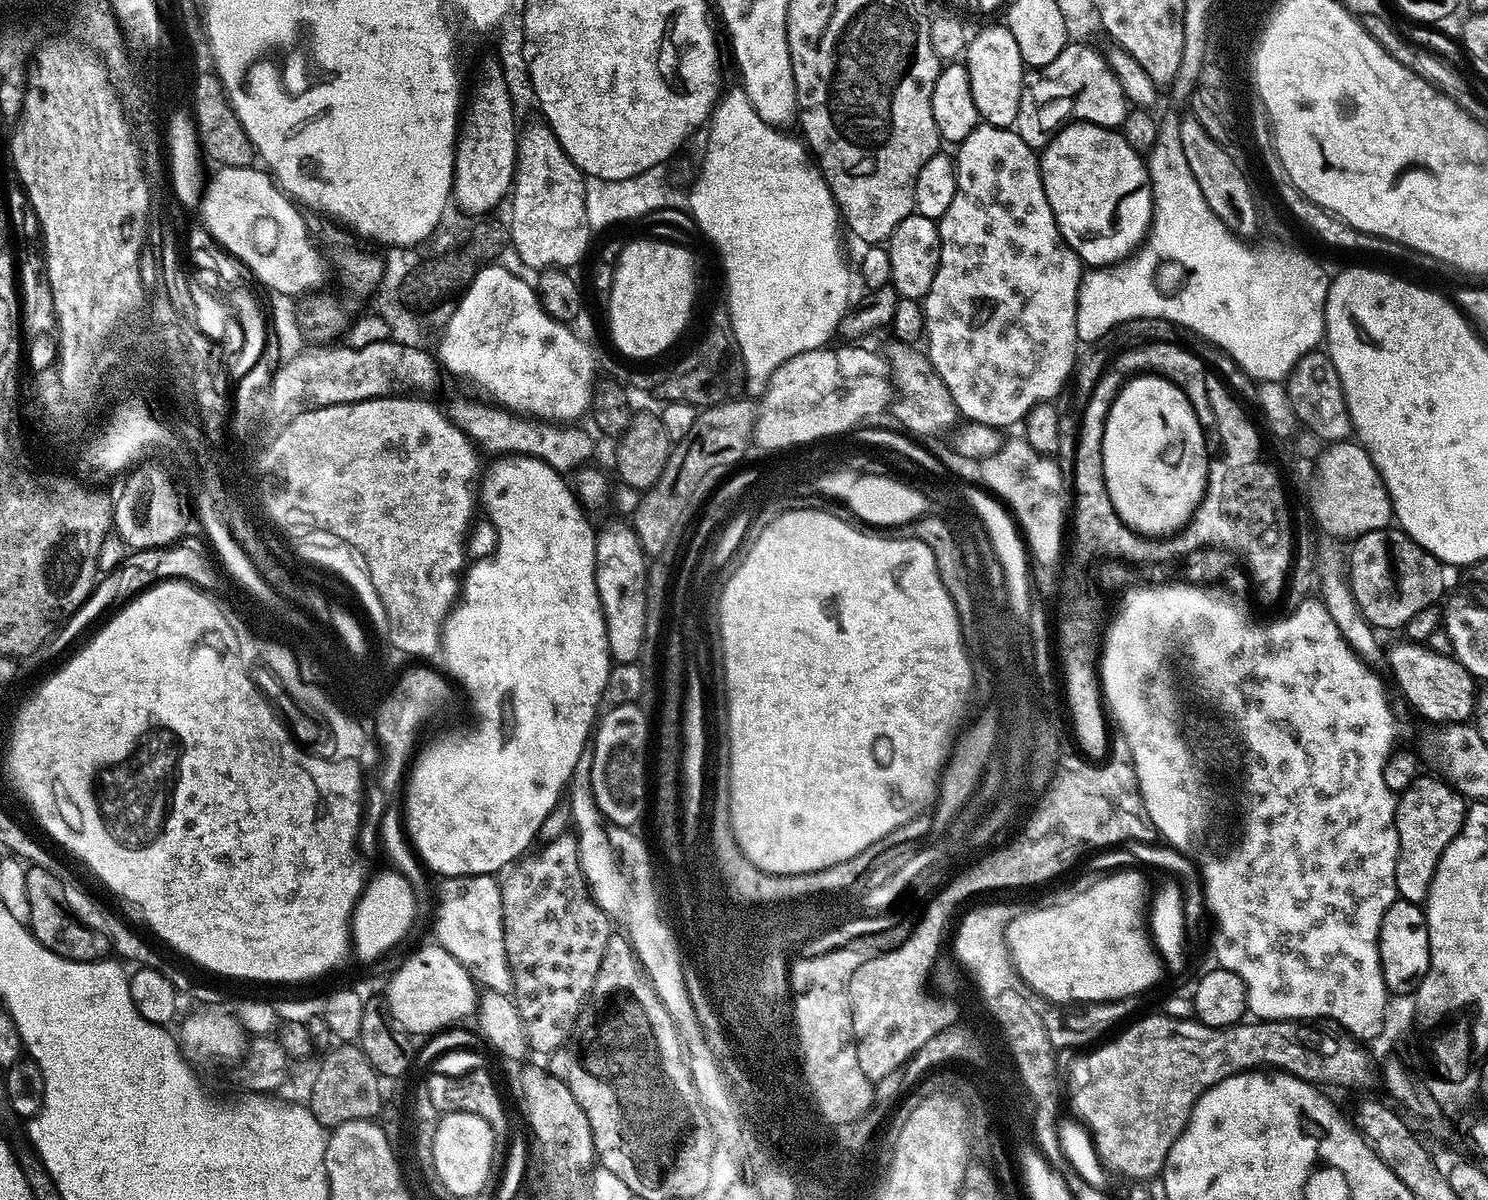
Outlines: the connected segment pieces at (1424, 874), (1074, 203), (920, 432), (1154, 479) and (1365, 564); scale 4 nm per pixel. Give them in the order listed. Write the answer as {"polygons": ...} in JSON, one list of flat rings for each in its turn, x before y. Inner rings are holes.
{"polygons":[[[1417,778,1408,789,1399,793,1396,802,1396,826,1398,846,1400,847,1400,857,1397,862,1397,895,1401,899,1419,904,1427,899,1432,879,1438,870,1438,862,1442,858,1446,846,1450,846,1453,838,1460,833,1460,827,1463,826,1466,815,1465,797,1455,791,1451,783,1440,780]],[[1073,122,1052,137,1039,157,1046,202,1050,202,1050,210,1054,210,1062,238,1066,238,1085,265,1106,268,1119,264,1144,244,1152,223,1152,183,1145,157,1129,146,1124,135,1097,124]],[[897,343,895,347,892,356,890,355,890,367,898,395,891,405,890,416,905,428,905,433,916,438,940,436,943,432,950,431,952,427,955,429,956,420,958,421,956,403,954,398,950,398,950,390,946,390,946,382,938,378,927,355,907,344]],[[1136,374,1124,380,1105,420,1102,465,1106,490,1114,510,1127,527,1144,534,1162,536,1187,523,1200,505,1204,487,1208,485,1210,455,1204,436,1206,429,1198,422,1194,406,1190,406,1186,394,1182,394,1174,382,1155,374]],[[1389,526,1370,530,1366,534,1355,537,1351,544,1352,552,1350,548,1346,556,1348,581,1352,587,1356,605,1359,606,1360,612,1368,619,1373,628,1377,630,1403,629,1404,624,1410,622,1410,618,1414,618,1414,614,1441,603,1442,597,1445,595,1445,565,1441,564,1439,558,1434,554,1430,554,1425,548,1418,546,1418,542,1411,540,1399,527]]]}

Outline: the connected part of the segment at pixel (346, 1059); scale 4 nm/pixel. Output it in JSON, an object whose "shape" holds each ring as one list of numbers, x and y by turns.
{"shape":[[344,1042,336,1047,340,1048,325,1054,312,1080,312,1093,306,1099,307,1107,311,1108,314,1118,318,1118,318,1122,328,1130,355,1120,375,1121,378,1117,377,1099,382,1092,376,1087,375,1077,372,1076,374,1066,368,1068,370,1062,366,1054,355,1043]]}

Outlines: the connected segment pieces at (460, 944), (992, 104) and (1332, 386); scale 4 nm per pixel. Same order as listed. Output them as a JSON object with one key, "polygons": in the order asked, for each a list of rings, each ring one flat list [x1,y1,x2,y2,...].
{"polygons":[[[495,875,449,876,439,881,434,908,435,941,468,969,481,989,511,993,512,971,506,958,501,881]],[[1000,22,993,28,982,29,977,36,975,33,968,42,966,67,970,74,974,106,981,121,999,128,1012,128,1018,118,1018,102,1026,83,1026,67,1014,35]],[[1313,350,1304,355,1292,368,1286,387,1299,423,1317,435,1321,442,1344,442,1353,435,1352,419,1346,406,1342,382,1327,351]]]}

